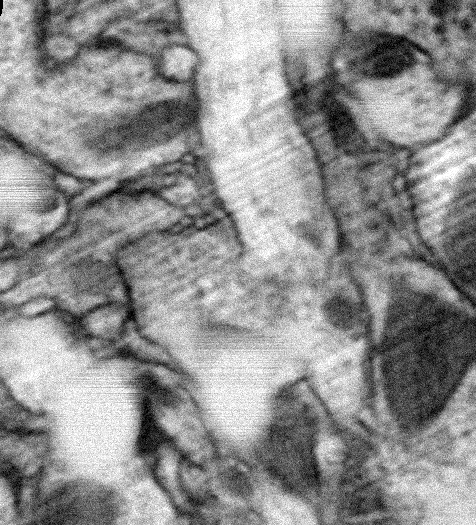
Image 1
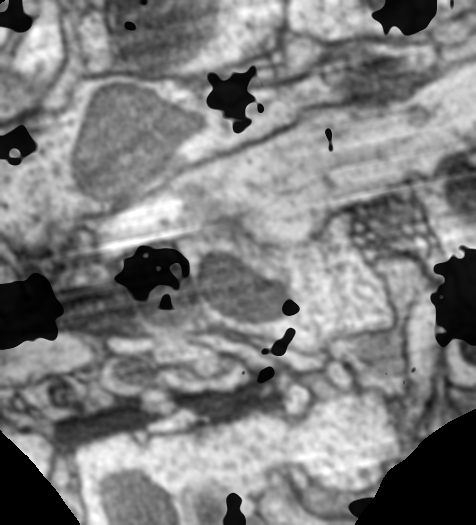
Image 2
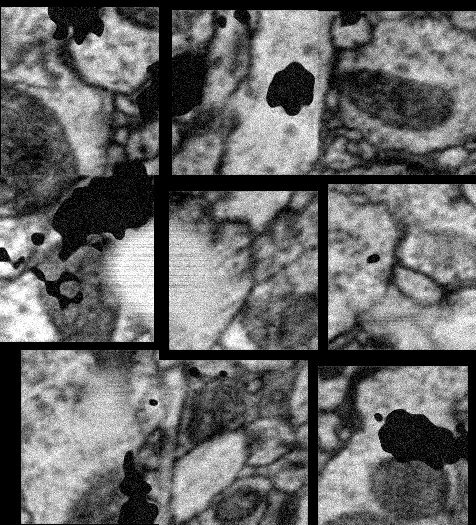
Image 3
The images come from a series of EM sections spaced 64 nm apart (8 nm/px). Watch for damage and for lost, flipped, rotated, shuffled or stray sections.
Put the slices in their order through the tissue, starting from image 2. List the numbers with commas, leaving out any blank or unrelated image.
2, 1, 3

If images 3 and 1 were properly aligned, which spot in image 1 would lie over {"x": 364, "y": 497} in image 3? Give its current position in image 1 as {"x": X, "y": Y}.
{"x": 126, "y": 523}

